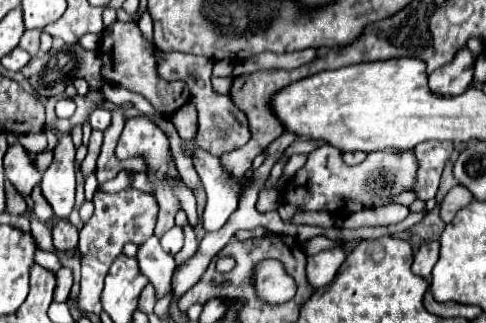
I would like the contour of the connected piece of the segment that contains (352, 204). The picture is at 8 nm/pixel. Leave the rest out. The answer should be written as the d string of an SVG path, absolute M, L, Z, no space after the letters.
M321 145L307 155L305 167L297 171L283 187L283 201L295 205L299 211L327 211L331 215L353 215L361 209L377 209L391 205L391 197L409 191L417 179L417 157L413 151L373 151L367 159L355 167L349 167L341 159L341 151L329 145Z

